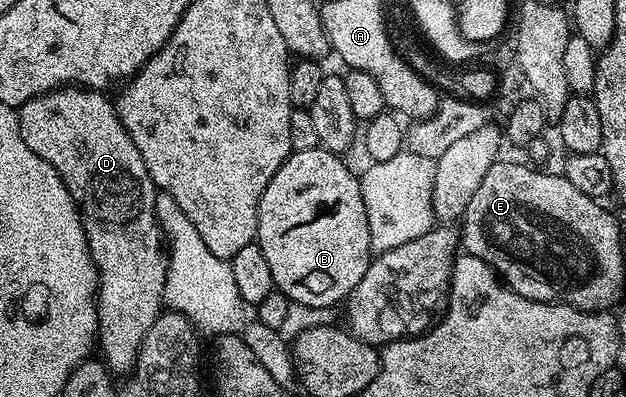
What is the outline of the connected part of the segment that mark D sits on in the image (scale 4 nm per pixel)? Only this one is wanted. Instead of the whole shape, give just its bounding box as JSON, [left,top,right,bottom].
[17,86,167,374]

